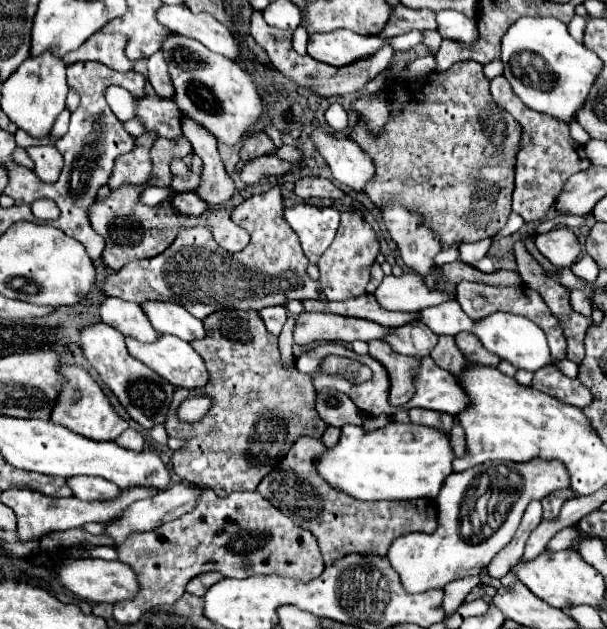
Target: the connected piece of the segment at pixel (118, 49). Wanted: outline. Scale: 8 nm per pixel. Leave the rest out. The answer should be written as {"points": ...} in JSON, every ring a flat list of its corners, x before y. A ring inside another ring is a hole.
{"points":[[95,33,75,51,69,51,63,55,67,65,75,61,101,61,103,65,115,69,115,71,131,71,135,69,135,63,127,59,125,55,125,35,119,33]]}

